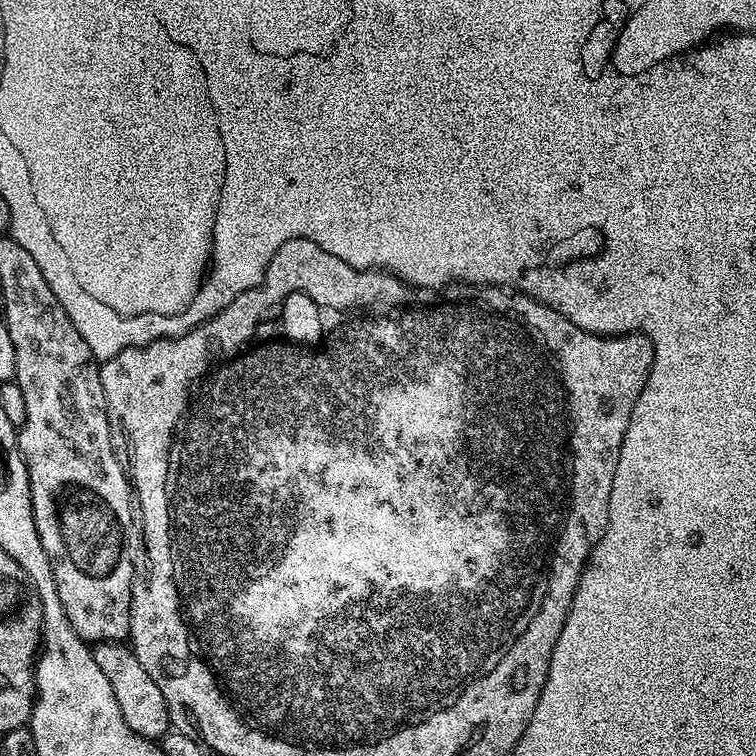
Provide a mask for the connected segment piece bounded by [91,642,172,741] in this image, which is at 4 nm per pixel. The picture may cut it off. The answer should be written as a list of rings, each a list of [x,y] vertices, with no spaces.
[[[105,642],[103,644],[92,644],[94,662],[114,690],[114,702],[118,702],[118,710],[122,710],[122,718],[126,718],[126,726],[134,730],[134,734],[142,734],[142,738],[159,741],[168,731],[172,719],[166,706],[166,698],[162,698],[162,690],[158,690],[158,682],[142,670],[142,662],[132,653],[131,647],[124,642]]]

